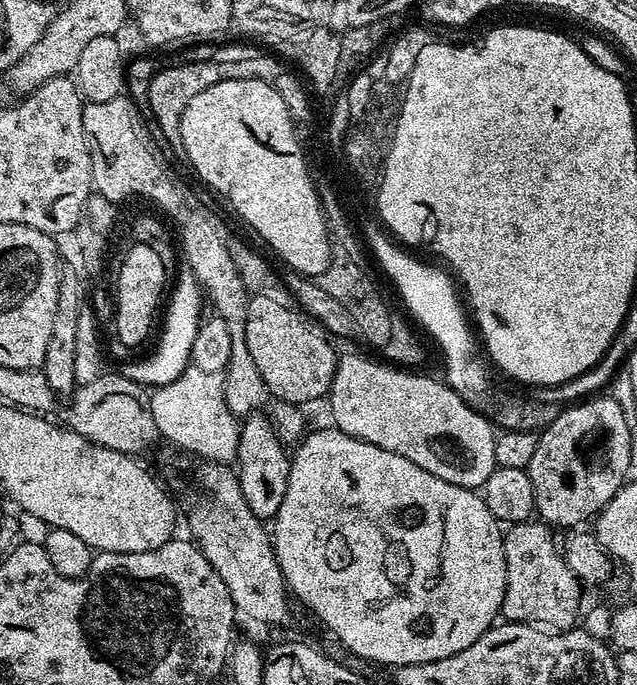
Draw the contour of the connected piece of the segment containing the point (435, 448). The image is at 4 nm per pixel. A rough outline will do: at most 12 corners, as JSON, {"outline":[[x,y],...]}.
{"outline":[[339,357],[331,423],[459,488],[498,466],[447,383]]}

